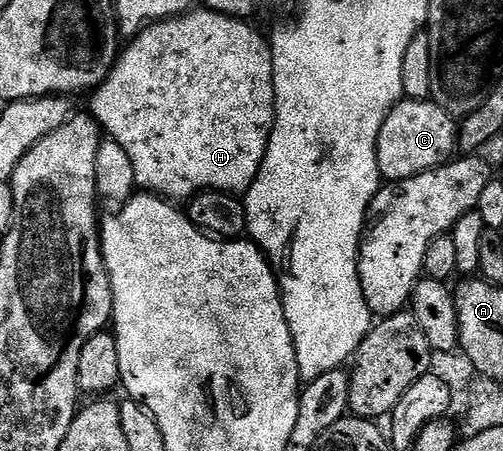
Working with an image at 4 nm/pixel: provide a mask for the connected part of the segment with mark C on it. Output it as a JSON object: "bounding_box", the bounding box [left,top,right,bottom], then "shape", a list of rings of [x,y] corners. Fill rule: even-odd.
{"bounding_box":[376,98,458,181],"shape":[[[401,98],[386,117],[382,129],[378,133],[376,156],[381,176],[388,181],[399,181],[418,177],[418,173],[426,173],[435,167],[443,167],[457,154],[458,151],[458,123],[453,115],[446,113],[431,99]]]}

